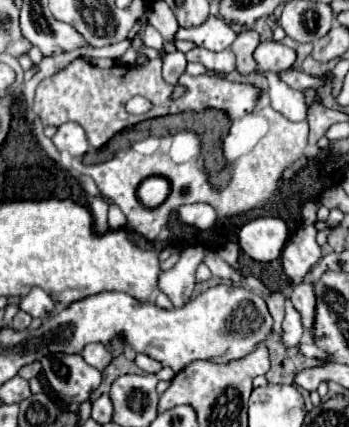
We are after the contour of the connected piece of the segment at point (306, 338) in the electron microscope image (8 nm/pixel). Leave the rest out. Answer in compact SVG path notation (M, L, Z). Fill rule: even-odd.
M304 333L302 335L302 339L300 340L300 353L302 353L306 357L316 358L317 360L325 361L327 353L311 342L312 340L310 335L308 335L308 333Z

